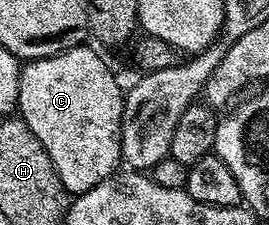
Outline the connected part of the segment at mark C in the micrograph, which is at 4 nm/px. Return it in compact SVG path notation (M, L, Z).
M89 44L77 45L63 53L51 57L41 57L35 61L25 62L18 74L17 112L28 123L32 135L40 139L44 151L60 175L60 183L71 195L92 191L104 179L114 176L122 161L122 102L123 86L118 86L112 70L97 53L97 48L89 49Z

